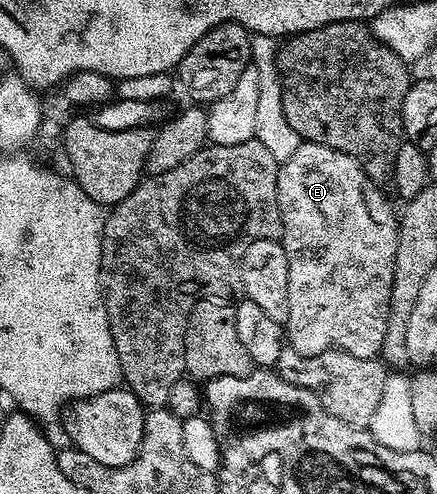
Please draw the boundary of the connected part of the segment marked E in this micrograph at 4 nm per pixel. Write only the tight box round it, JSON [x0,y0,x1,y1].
[277,143,398,359]

